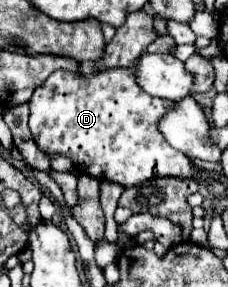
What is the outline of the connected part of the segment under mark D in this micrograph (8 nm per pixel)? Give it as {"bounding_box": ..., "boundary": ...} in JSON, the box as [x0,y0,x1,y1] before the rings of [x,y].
{"bounding_box":[30,69,194,187],"boundary":[[[108,69],[94,71],[90,75],[74,75],[68,71],[54,71],[42,85],[36,87],[30,107],[30,129],[36,145],[48,155],[68,155],[76,169],[86,175],[96,175],[102,181],[116,181],[124,187],[132,187],[152,177],[194,177],[194,165],[190,157],[176,151],[156,131],[156,121],[164,111],[172,109],[172,101],[148,95],[138,83],[134,69]]]}

